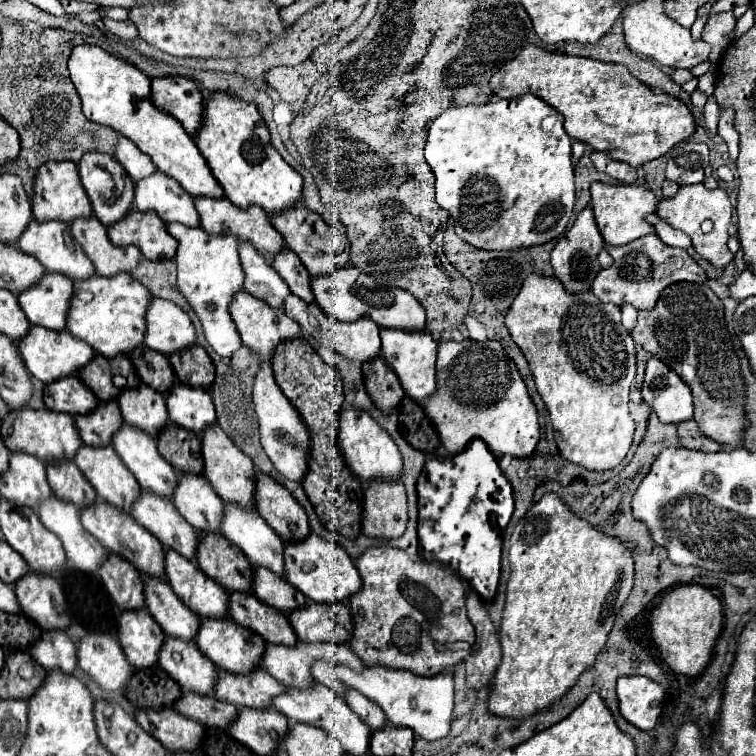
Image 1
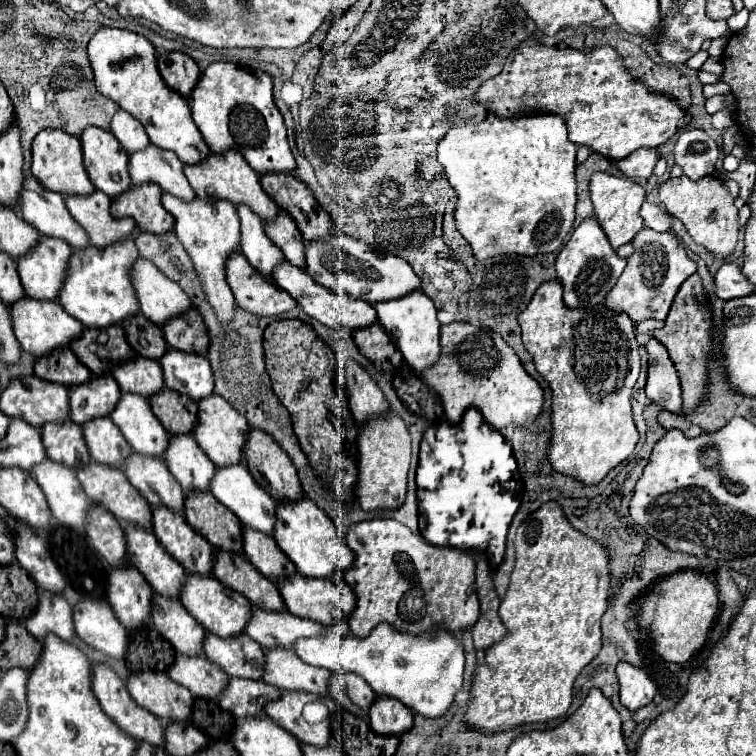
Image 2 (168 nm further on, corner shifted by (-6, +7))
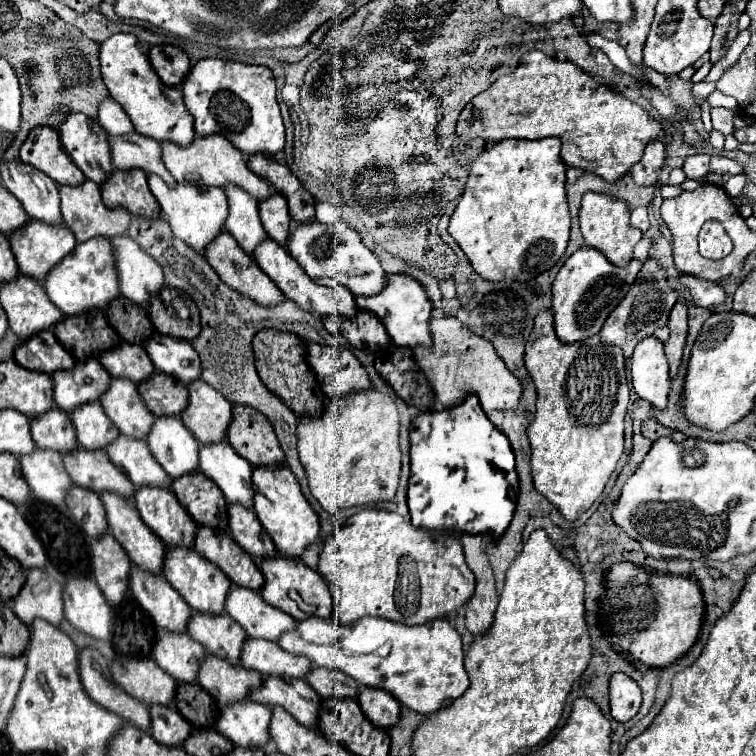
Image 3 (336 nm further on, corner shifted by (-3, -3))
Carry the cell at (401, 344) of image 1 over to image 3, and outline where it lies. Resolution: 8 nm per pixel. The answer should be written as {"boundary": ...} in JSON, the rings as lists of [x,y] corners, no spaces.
{"boundary":[[[391,274],[387,288],[379,294],[379,296],[371,296],[371,298],[355,298],[359,310],[363,312],[371,312],[373,316],[377,316],[379,320],[383,320],[387,334],[391,336],[393,344],[399,348],[409,348],[415,350],[417,346],[425,346],[429,348],[431,342],[431,330],[429,330],[429,318],[431,318],[431,302],[425,294],[425,290],[421,288],[421,284],[409,276],[401,276],[401,274]]]}

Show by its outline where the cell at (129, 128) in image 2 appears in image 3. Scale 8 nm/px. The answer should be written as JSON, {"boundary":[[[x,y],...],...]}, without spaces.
{"boundary":[[[111,98],[103,100],[103,106],[99,108],[99,126],[109,136],[125,136],[135,132],[131,118],[125,114],[125,110]]]}

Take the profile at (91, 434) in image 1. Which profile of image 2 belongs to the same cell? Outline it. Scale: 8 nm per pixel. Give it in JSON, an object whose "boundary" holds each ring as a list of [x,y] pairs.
{"boundary":[[[104,374],[102,378],[92,376],[86,386],[74,386],[74,390],[70,390],[70,418],[74,418],[76,424],[84,424],[86,420],[108,416],[118,400],[120,386],[112,374]]]}

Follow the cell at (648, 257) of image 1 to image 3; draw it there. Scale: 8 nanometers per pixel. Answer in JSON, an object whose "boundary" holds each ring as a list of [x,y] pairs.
{"boundary":[[[647,258],[643,262],[643,268],[637,274],[637,280],[631,284],[631,290],[627,296],[619,302],[619,306],[607,316],[603,328],[601,328],[601,340],[605,344],[615,344],[623,350],[625,358],[631,356],[635,346],[643,340],[649,338],[657,328],[663,328],[669,320],[669,312],[673,304],[677,302],[677,292],[669,286],[667,282],[667,272],[655,258]]]}

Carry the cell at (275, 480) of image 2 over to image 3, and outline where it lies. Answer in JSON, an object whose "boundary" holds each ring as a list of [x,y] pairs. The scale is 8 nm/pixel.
{"boundary":[[[235,406],[235,420],[231,422],[227,440],[233,450],[253,468],[285,464],[285,456],[279,448],[275,432],[271,430],[271,424],[265,416],[253,412],[251,408]]]}

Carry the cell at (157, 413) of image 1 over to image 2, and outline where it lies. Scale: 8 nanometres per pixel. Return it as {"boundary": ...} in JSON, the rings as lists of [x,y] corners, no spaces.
{"boundary":[[[134,356],[134,362],[122,362],[118,370],[112,370],[112,376],[124,392],[136,392],[144,398],[150,398],[164,388],[162,366],[152,358]]]}

